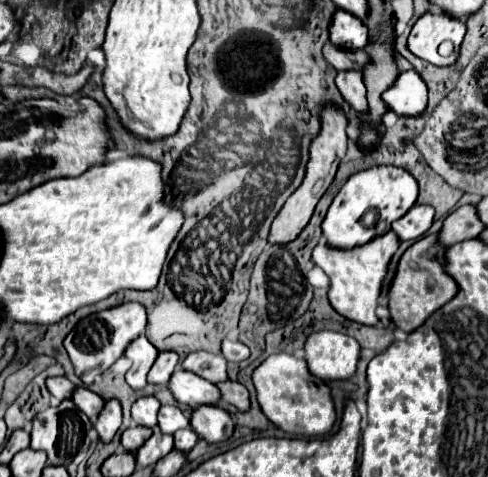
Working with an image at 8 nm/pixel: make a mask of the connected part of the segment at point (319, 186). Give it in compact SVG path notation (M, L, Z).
M323 106L321 108L321 134L317 134L317 138L313 138L313 142L309 146L309 162L307 162L305 178L303 178L301 186L289 196L289 200L285 202L281 212L275 216L273 226L271 226L271 236L269 236L271 244L291 242L293 238L297 238L297 234L303 230L303 226L309 222L319 198L325 194L325 190L333 182L335 172L337 172L341 160L345 158L345 152L347 152L345 128L347 128L347 118L345 118L343 110L337 110L337 106Z

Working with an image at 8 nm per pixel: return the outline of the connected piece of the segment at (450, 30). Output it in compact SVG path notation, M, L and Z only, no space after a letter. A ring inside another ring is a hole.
M425 12L413 26L411 34L409 34L409 50L435 64L435 66L451 66L457 60L457 52L459 46L463 42L465 36L465 20L463 18L453 18L451 14L443 14L443 12ZM443 40L451 40L455 42L455 52L447 58L439 56L437 46Z

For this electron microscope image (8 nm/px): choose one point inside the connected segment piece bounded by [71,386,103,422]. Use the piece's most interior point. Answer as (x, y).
(87, 401)

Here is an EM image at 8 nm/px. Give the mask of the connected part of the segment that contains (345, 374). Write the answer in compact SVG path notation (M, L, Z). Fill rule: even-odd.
M331 330L313 332L305 340L305 362L323 380L345 380L355 374L359 344L355 338Z

